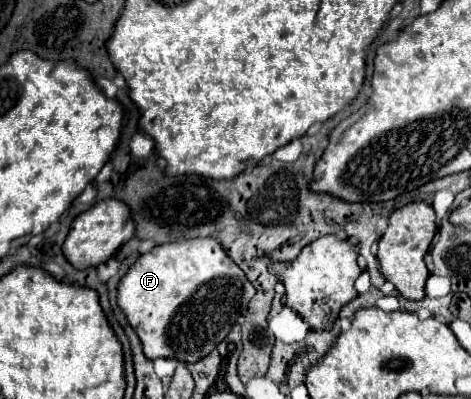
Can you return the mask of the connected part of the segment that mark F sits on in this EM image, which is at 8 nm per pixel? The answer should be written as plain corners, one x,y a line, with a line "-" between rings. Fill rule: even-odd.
186,239
156,245
152,251
140,255
120,279
118,307
136,331
142,343
142,351
148,359
164,357
184,363
196,363
212,349
216,349
216,345
230,333
238,317
246,313
252,295
252,283
248,281
244,271
224,253
222,245
216,239

